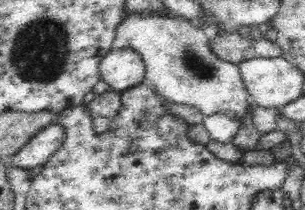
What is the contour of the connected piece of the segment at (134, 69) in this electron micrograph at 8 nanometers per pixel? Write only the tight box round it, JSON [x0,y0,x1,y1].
[100,49,144,91]

